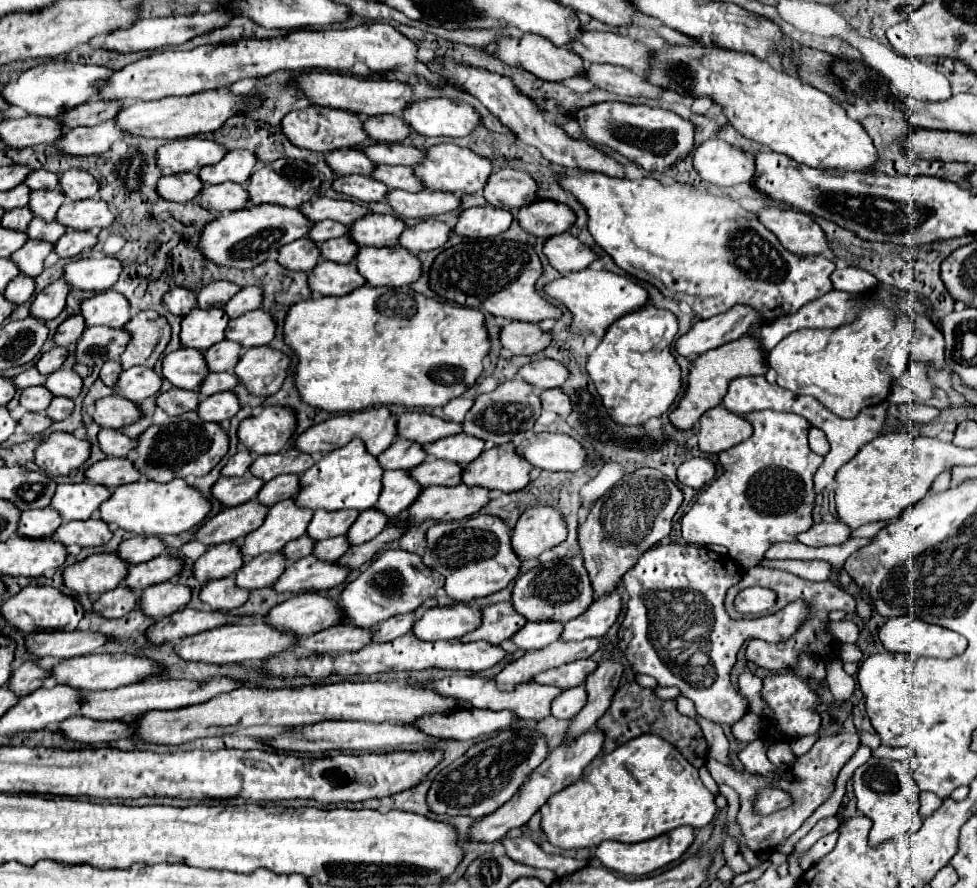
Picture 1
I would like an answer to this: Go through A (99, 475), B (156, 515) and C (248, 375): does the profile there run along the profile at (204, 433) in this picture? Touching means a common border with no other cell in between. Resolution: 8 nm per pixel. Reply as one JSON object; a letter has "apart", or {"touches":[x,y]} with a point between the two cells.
{"A":{"touches":[136,467]},"B":{"touches":[162,482]},"C":"apart"}

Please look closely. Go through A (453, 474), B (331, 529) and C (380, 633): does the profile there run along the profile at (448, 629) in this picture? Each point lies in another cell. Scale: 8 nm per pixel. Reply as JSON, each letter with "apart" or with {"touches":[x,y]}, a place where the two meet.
{"A":"apart","B":"apart","C":{"touches":[415,623]}}

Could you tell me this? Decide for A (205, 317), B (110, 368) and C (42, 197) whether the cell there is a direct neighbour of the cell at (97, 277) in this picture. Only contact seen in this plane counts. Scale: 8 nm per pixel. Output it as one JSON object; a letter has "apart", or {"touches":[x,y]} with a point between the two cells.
{"A":"apart","B":"apart","C":"apart"}

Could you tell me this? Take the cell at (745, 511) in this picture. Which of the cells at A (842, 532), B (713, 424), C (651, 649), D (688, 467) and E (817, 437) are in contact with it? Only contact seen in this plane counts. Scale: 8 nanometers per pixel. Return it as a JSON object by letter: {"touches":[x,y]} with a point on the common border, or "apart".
{"A":{"touches":[804,531]},"B":{"touches":[742,440]},"C":{"touches":[736,562]},"D":{"touches":[706,486]},"E":{"touches":[809,445]}}

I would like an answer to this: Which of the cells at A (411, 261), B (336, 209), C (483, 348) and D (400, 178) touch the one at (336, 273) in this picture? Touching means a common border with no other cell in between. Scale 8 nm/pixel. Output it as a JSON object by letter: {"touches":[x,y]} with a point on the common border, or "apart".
{"A":{"touches":[359,273]},"B":"apart","C":{"touches":[342,294]},"D":"apart"}

